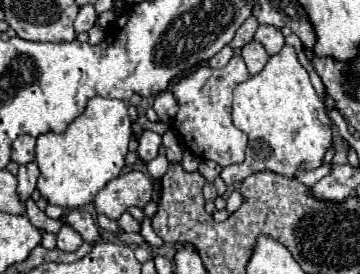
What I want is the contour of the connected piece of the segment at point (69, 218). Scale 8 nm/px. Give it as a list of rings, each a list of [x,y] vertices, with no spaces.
[[[69,210],[67,214],[61,216],[61,222],[71,226],[71,228],[75,228],[85,242],[93,242],[95,244],[95,242],[101,240],[99,226],[91,218],[91,214],[85,212],[85,210]]]

